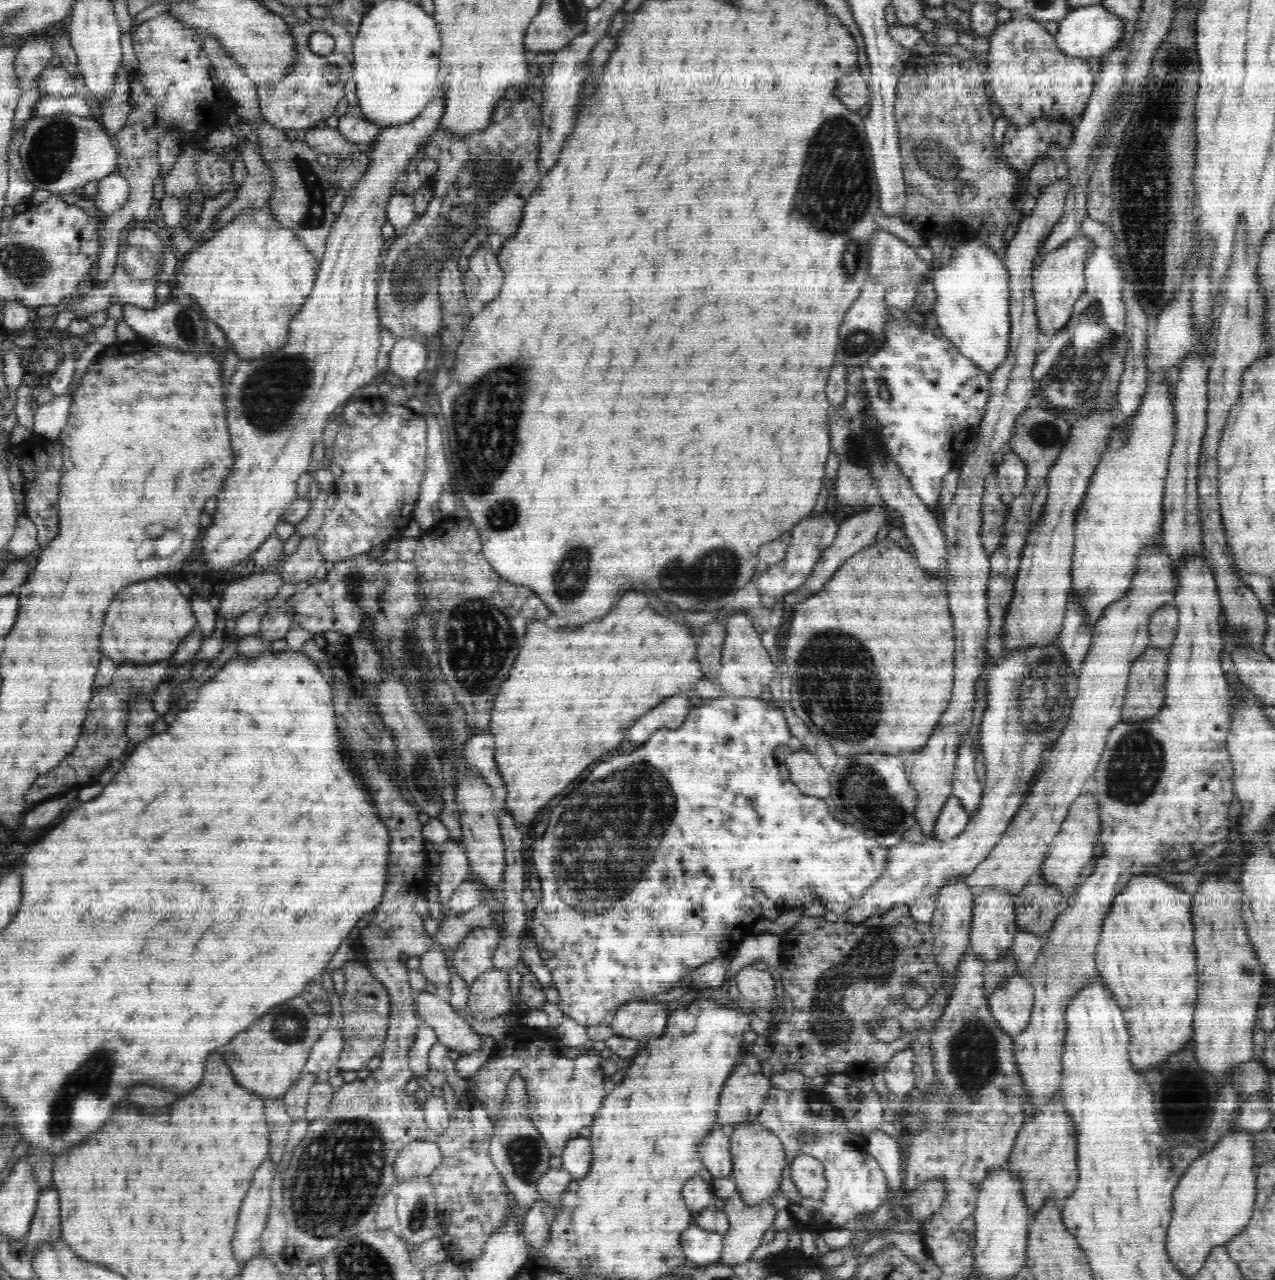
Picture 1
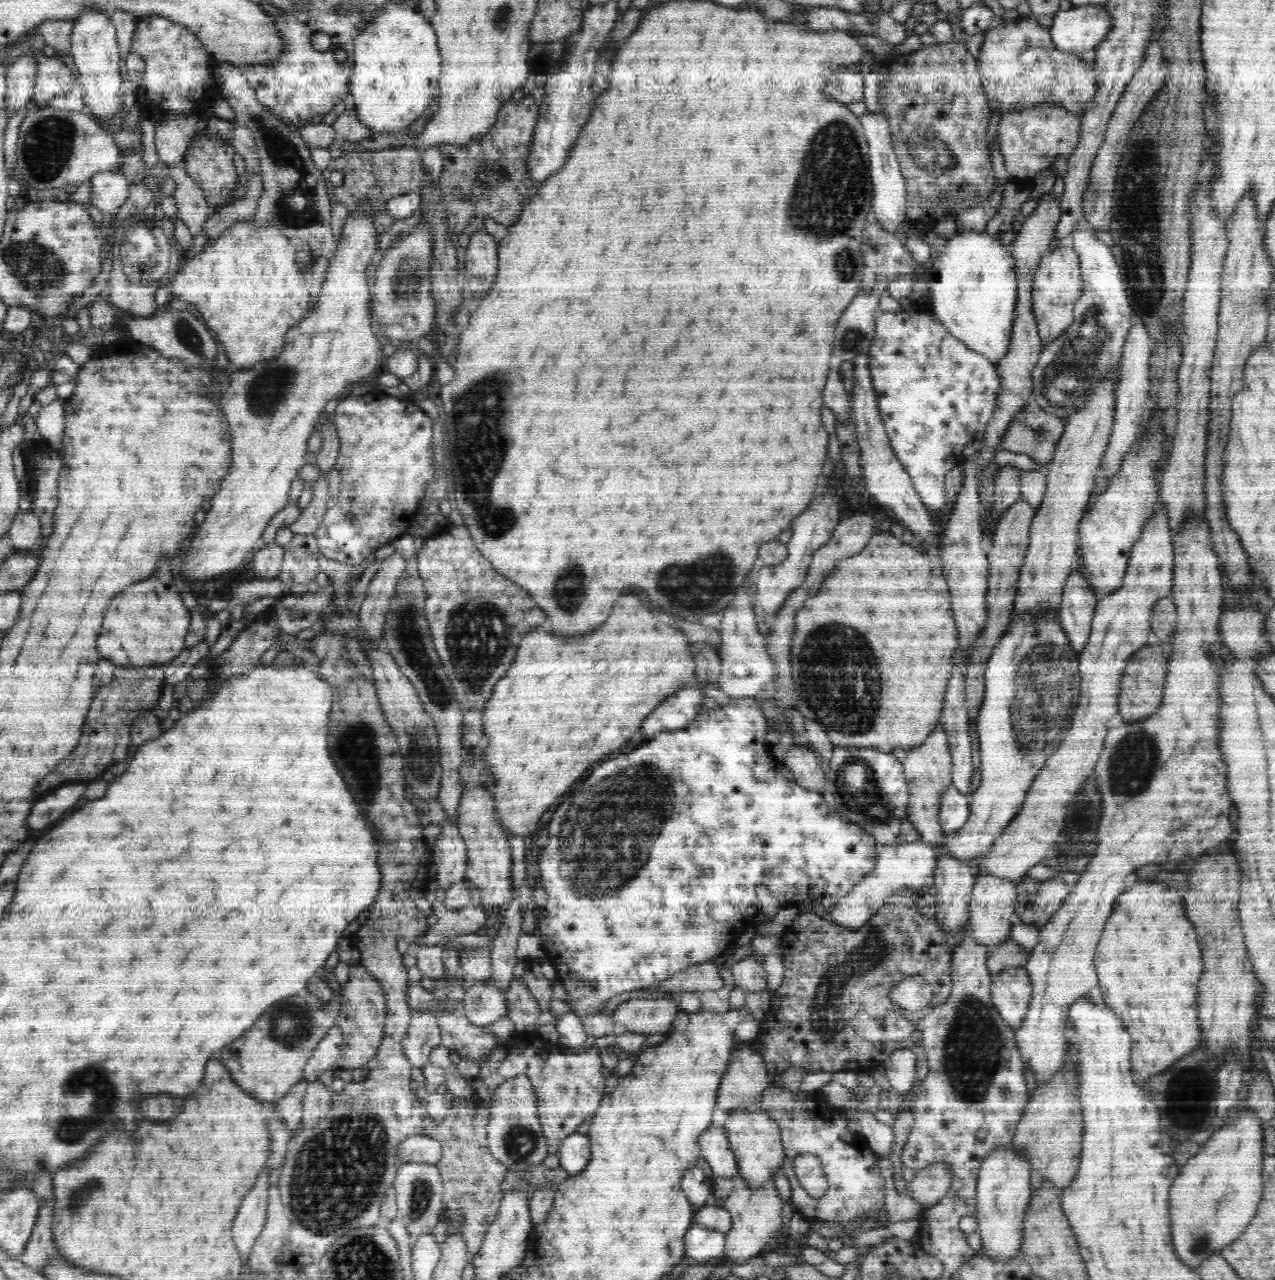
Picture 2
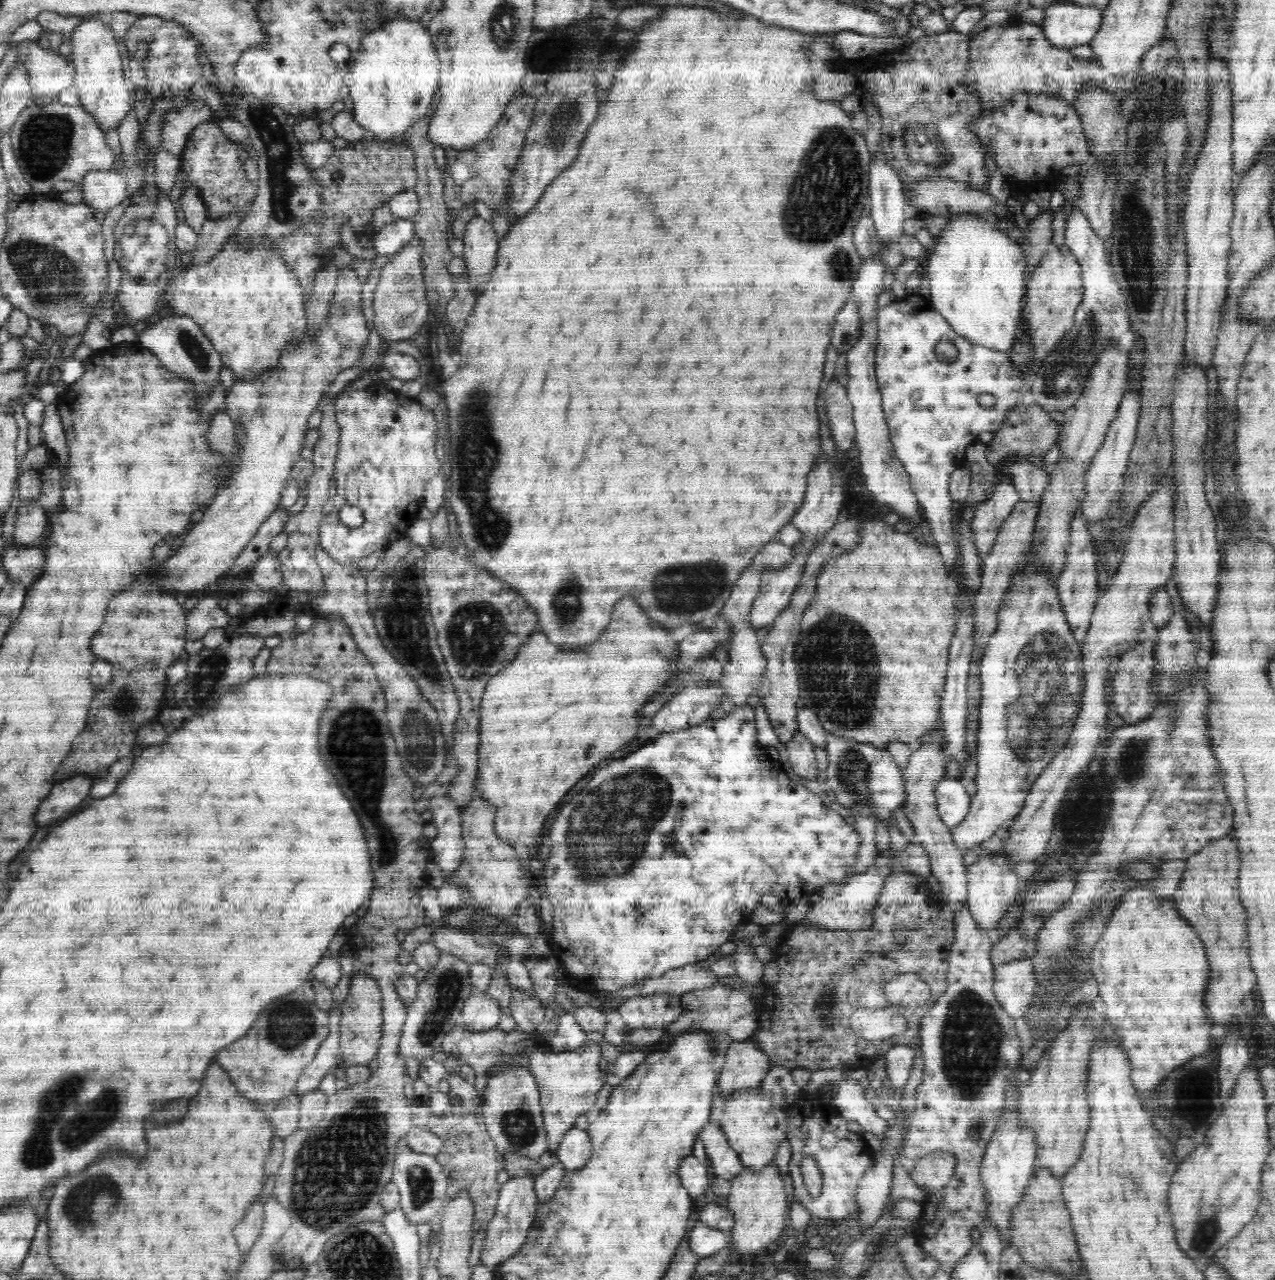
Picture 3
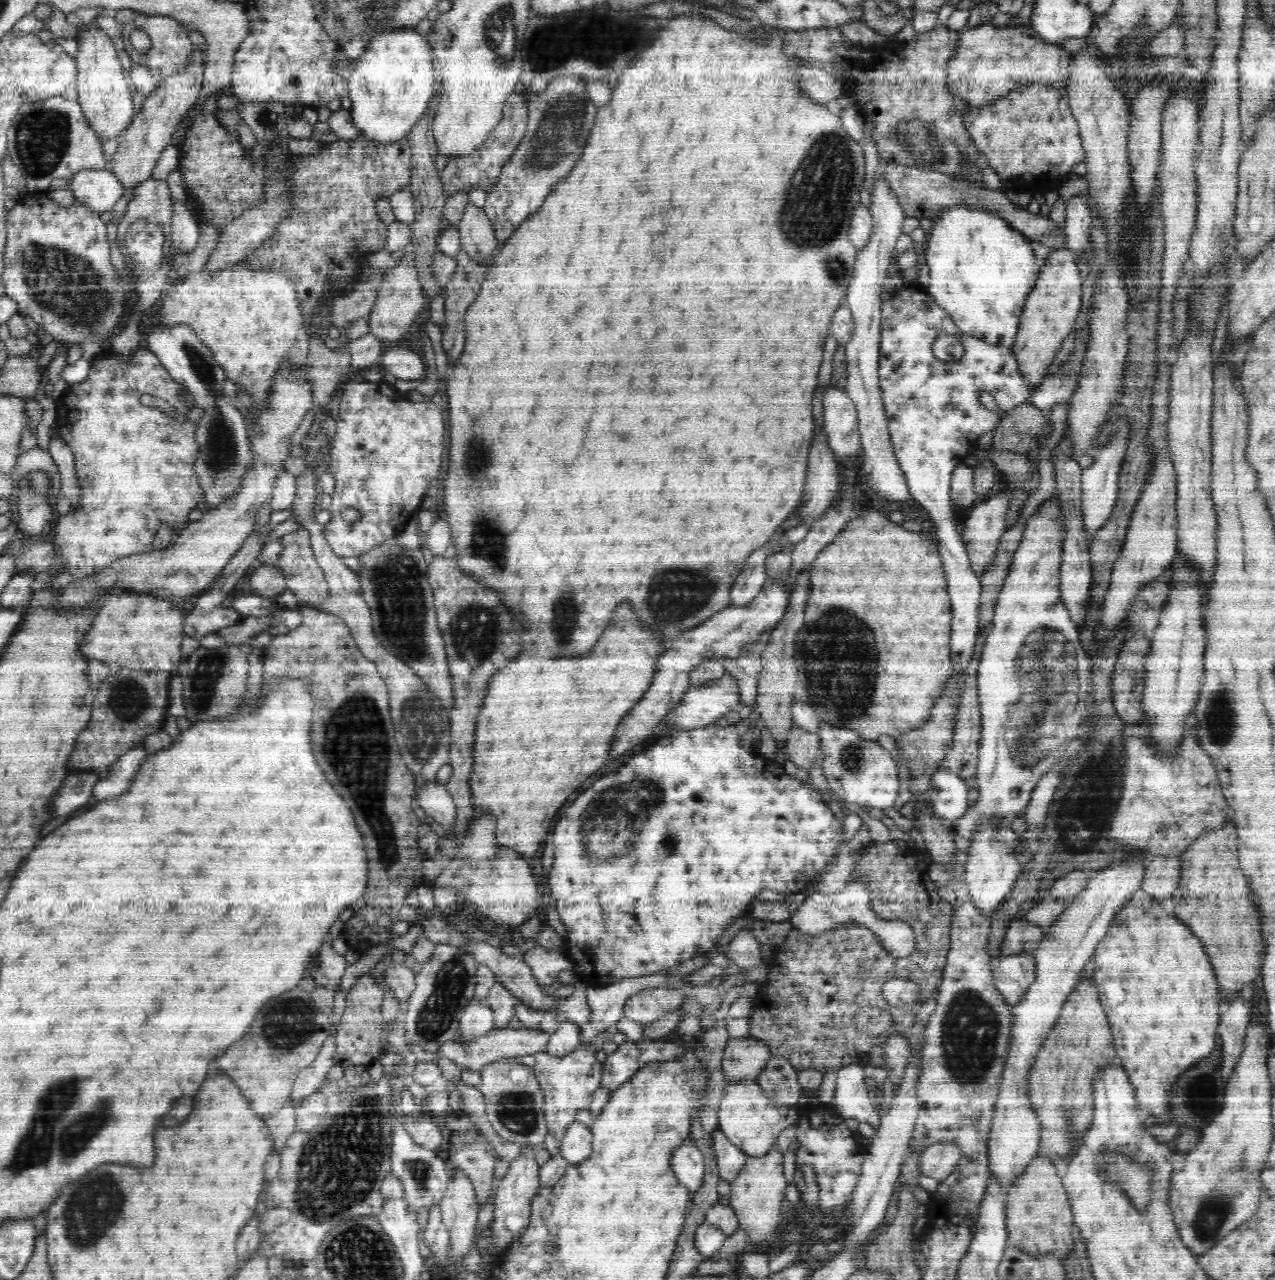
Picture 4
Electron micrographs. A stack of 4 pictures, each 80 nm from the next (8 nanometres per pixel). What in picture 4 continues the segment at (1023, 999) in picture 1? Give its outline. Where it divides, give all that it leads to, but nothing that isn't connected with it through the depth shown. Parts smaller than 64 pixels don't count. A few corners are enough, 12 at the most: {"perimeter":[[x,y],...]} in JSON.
{"perimeter":[[1012,954],[992,967],[1013,1007],[1034,982],[1036,959]]}

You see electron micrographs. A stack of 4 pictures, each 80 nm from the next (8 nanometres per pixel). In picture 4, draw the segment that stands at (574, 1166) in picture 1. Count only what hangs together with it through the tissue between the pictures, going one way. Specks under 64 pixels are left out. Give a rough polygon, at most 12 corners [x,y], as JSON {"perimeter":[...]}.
{"perimeter":[[570,1124],[559,1156],[569,1165],[585,1162],[592,1152],[590,1128]]}

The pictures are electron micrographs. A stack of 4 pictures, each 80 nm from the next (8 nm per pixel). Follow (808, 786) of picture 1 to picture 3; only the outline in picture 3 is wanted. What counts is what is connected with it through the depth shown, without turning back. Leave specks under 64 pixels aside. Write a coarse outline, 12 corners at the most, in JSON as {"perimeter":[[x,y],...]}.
{"perimeter":[[800,731],[787,742],[793,772],[816,781],[815,744]]}

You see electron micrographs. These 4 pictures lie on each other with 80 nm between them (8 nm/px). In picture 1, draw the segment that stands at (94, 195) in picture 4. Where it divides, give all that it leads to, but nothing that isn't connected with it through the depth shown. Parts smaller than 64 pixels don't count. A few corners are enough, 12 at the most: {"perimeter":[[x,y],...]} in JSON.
{"perimeter":[[118,172],[99,180],[93,199],[101,216],[120,210],[129,183]]}

